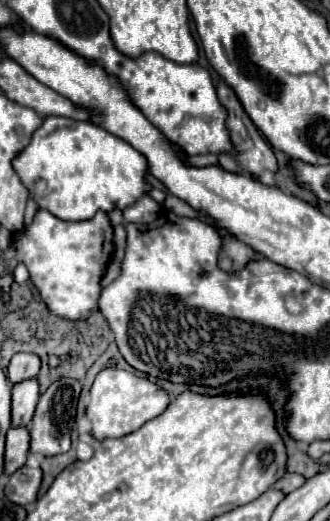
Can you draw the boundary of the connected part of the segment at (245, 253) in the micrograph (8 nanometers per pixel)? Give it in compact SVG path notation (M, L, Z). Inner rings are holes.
M217 229L217 231L223 235L223 249L219 253L219 267L227 273L241 271L245 267L245 263L249 263L253 259L251 247L247 247L245 243L231 237L225 229Z

